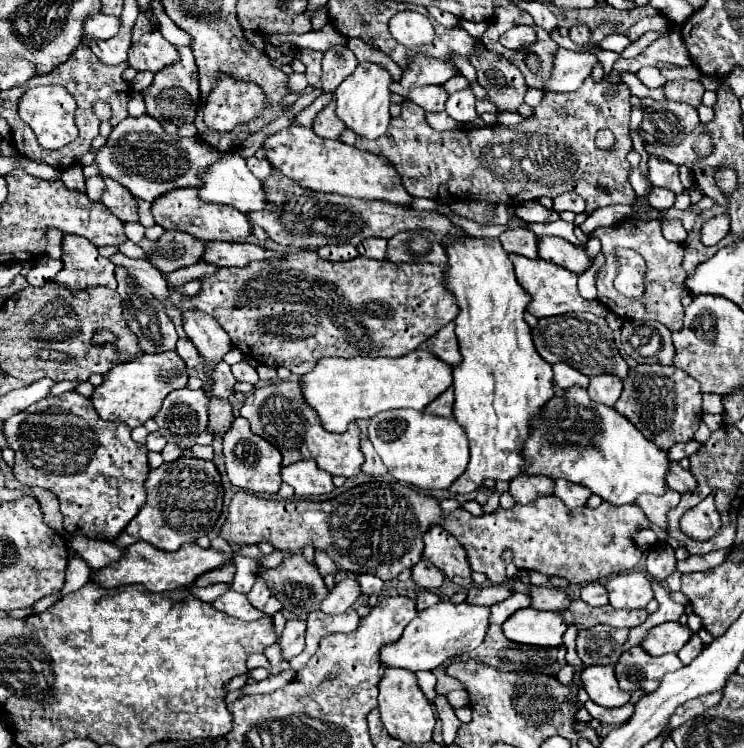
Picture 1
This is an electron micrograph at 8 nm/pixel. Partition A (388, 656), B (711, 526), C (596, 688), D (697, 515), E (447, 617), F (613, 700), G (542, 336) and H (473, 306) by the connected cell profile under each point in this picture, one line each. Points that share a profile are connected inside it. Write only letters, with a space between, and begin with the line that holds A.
A E
B D
C F
G
H

